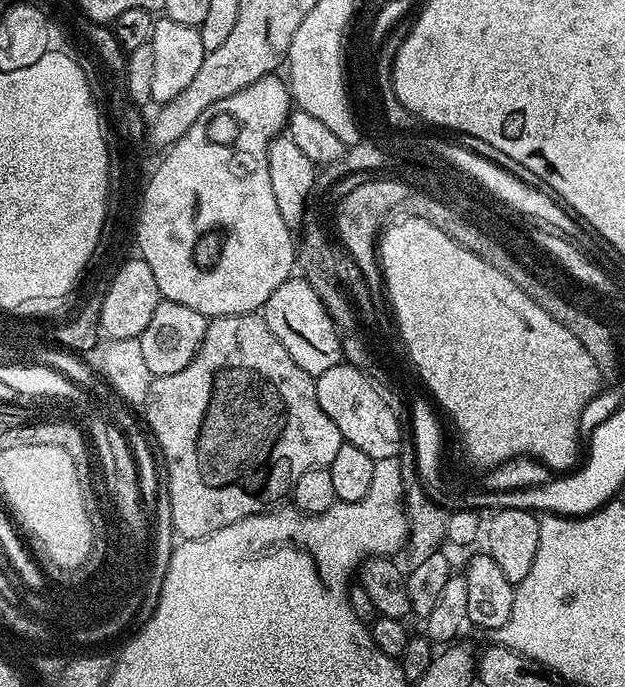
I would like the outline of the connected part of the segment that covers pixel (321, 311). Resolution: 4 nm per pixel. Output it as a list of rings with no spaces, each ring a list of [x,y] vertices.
[[[293,275],[264,303],[262,309],[264,320],[274,330],[274,338],[286,346],[286,351],[302,370],[306,370],[311,376],[320,376],[330,366],[341,363],[340,336],[336,333],[334,322],[322,304],[322,298],[310,286],[310,282],[303,275]]]

